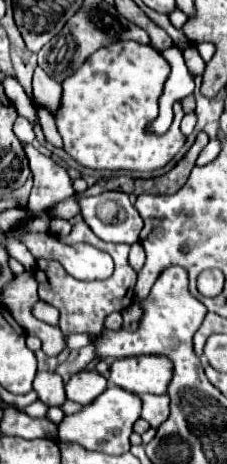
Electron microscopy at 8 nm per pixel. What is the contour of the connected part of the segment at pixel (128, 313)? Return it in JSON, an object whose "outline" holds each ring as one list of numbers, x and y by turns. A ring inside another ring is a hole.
{"outline":[[134,302,131,306,124,309,121,314,124,320,122,328,124,328,124,326,126,328,128,324,130,327,130,324,132,322,138,322,140,320,140,318,142,317,142,309,139,307,137,302]]}

